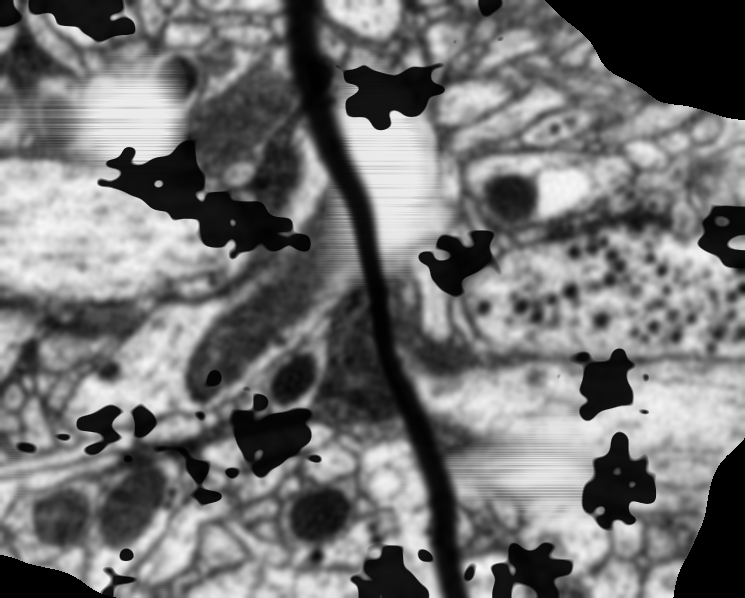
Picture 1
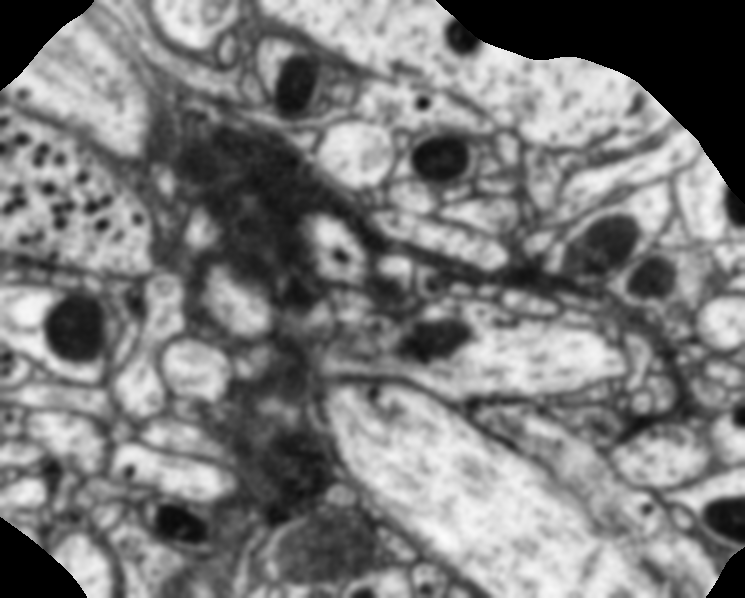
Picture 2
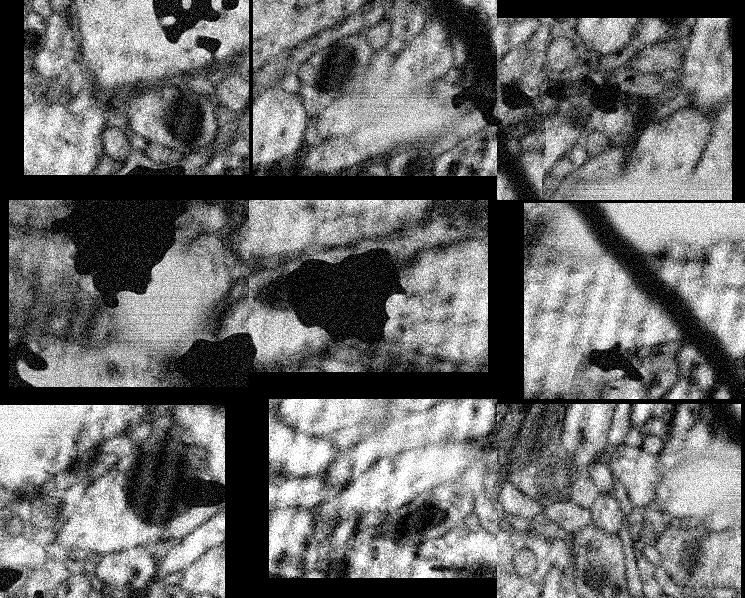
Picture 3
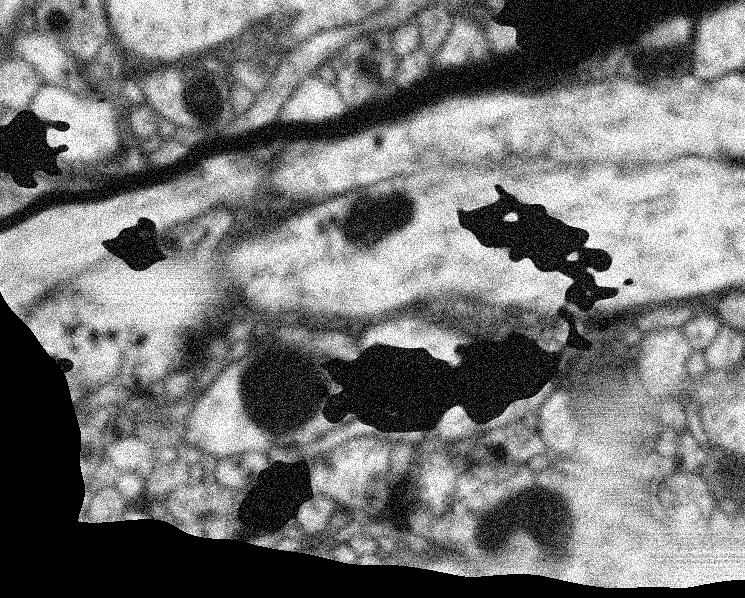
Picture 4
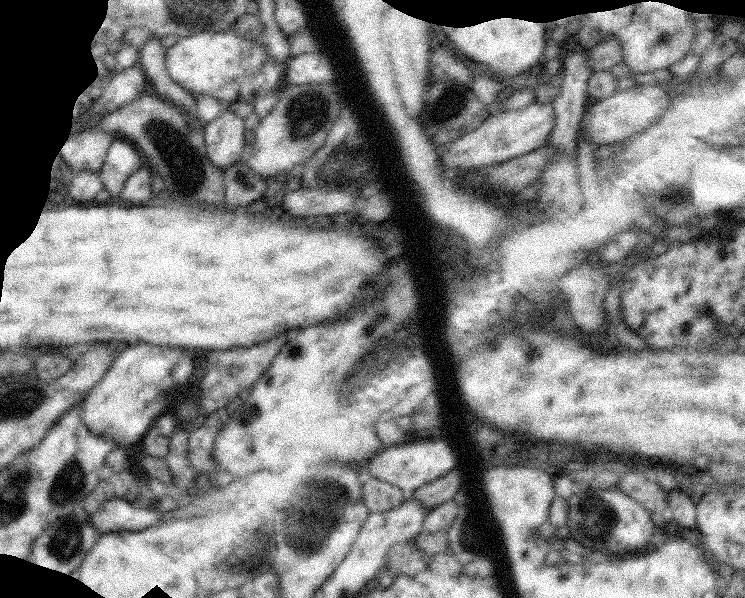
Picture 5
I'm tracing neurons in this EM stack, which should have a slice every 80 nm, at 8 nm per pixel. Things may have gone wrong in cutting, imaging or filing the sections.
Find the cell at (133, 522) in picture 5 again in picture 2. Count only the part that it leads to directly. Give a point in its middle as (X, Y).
(729, 376)

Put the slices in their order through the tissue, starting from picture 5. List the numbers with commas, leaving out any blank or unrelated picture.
5, 1, 2, 3, 4

